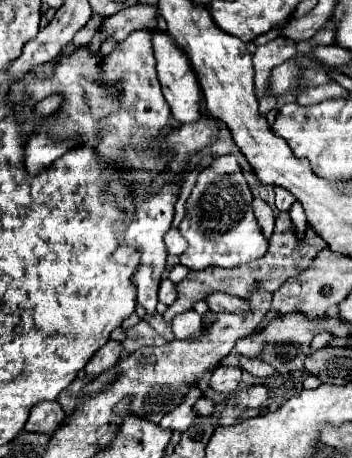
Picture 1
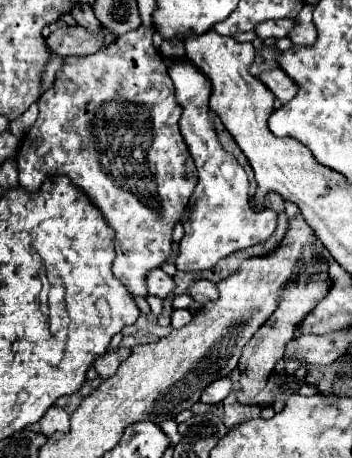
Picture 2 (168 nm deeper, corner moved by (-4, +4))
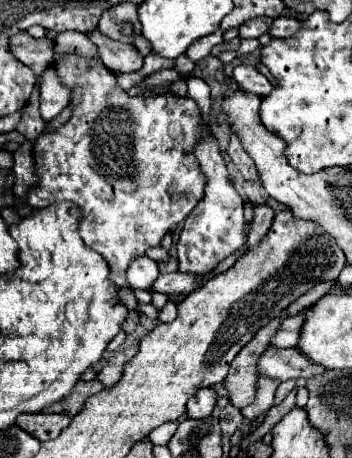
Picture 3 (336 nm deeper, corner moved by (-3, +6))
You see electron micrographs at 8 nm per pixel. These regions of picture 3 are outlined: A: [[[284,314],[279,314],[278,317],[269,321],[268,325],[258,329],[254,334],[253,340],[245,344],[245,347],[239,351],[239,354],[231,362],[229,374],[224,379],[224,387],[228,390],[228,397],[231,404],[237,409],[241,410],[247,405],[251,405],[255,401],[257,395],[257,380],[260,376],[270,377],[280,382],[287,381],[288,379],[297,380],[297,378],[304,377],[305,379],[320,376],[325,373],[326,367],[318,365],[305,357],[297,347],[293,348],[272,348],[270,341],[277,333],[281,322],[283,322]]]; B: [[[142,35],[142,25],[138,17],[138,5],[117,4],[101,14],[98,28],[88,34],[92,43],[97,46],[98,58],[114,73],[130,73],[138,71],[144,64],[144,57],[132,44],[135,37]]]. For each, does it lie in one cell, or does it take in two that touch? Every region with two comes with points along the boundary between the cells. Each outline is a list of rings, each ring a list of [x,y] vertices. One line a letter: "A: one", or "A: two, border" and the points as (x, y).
A: two, border (270, 346), (258, 359), (257, 371), (260, 375)
B: two, border (98, 27), (103, 34), (111, 39), (131, 44)

